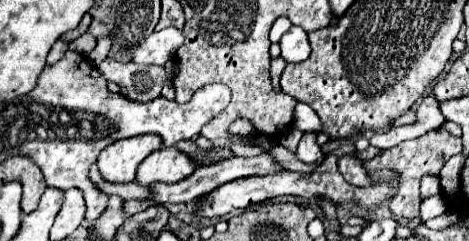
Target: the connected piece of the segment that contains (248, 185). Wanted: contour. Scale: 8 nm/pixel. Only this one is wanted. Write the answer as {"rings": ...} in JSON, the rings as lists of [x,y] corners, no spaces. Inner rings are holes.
{"rings":[[[330,154],[324,158],[324,162],[312,172],[312,174],[300,174],[300,172],[278,172],[278,174],[270,174],[270,176],[250,176],[246,180],[232,180],[230,184],[222,184],[218,186],[214,192],[204,194],[202,202],[196,202],[196,210],[194,214],[198,218],[216,218],[216,216],[224,216],[228,212],[238,212],[238,210],[246,210],[252,204],[276,198],[276,196],[302,196],[302,198],[316,198],[316,196],[326,196],[332,202],[358,202],[368,210],[374,210],[376,206],[380,206],[382,202],[386,202],[392,196],[392,190],[388,188],[388,184],[376,184],[370,188],[356,188],[352,184],[348,184],[342,174],[338,172],[338,156]]]}

